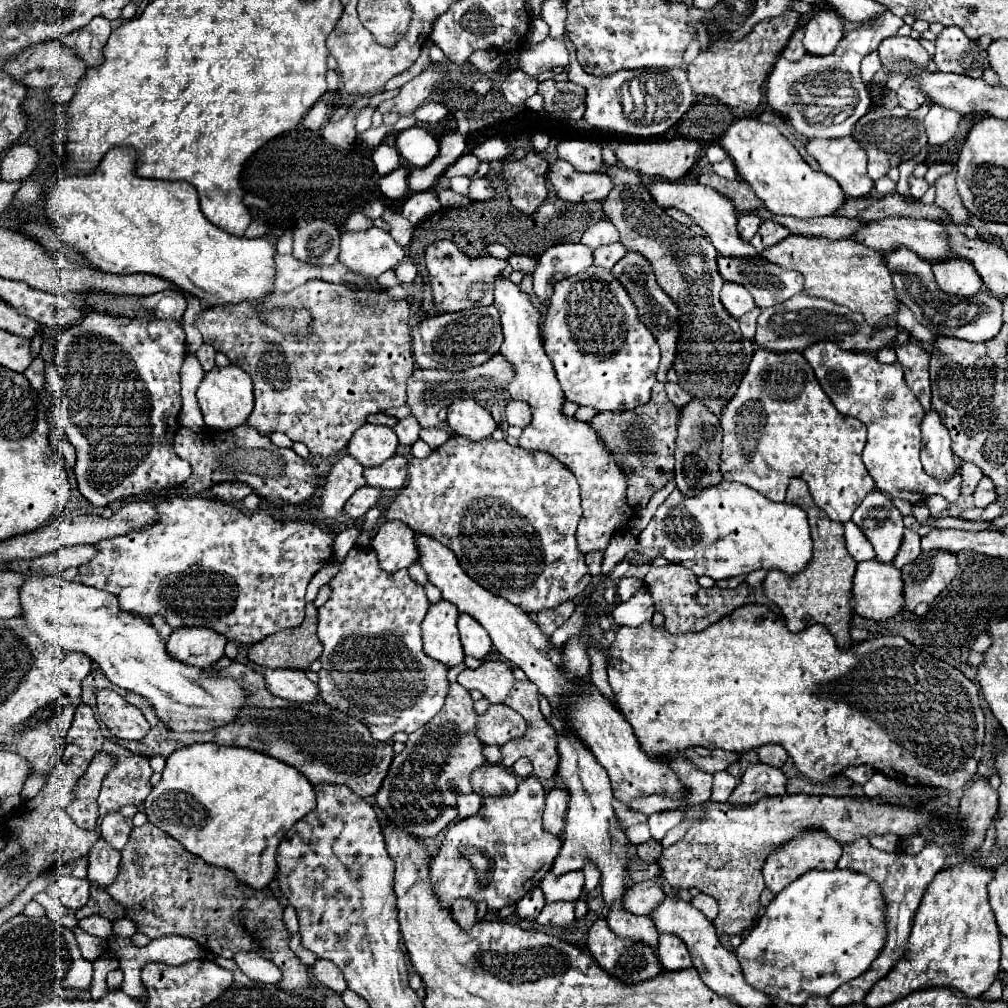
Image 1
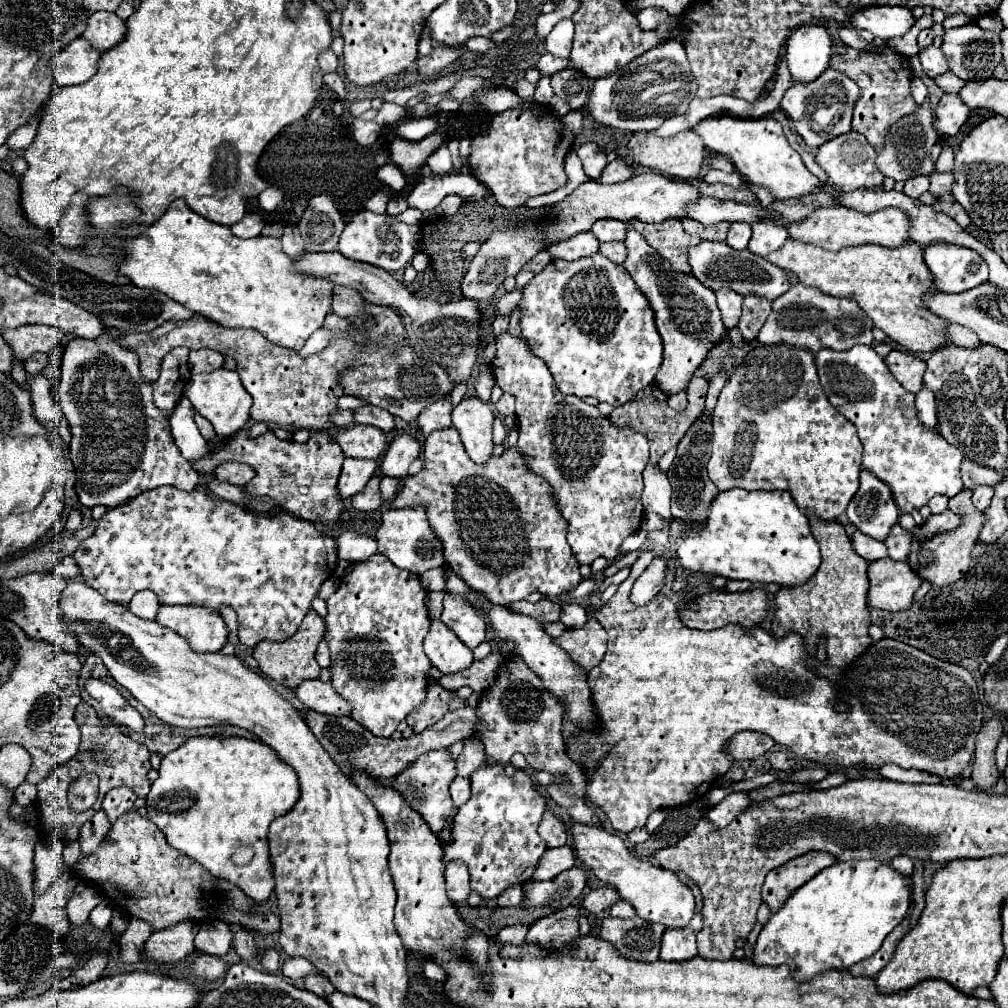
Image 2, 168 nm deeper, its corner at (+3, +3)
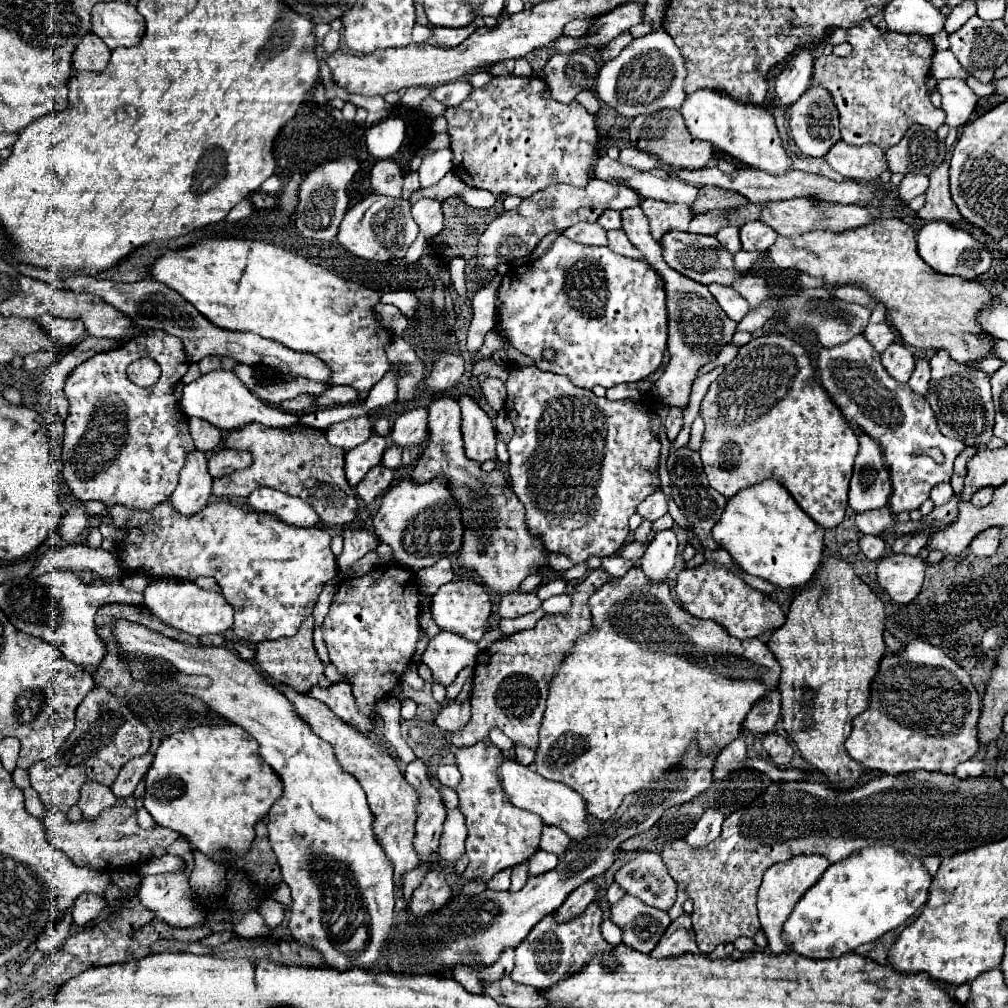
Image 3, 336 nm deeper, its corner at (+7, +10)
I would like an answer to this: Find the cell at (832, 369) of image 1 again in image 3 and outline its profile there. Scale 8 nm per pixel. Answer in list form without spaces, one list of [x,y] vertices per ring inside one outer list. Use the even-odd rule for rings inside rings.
[[[862,334],[854,336],[848,344],[822,350],[818,358],[818,372],[824,390],[840,408],[842,416],[882,446],[884,464],[888,466],[892,480],[892,494],[888,500],[892,514],[920,508],[936,484],[950,482],[954,460],[964,450],[964,442],[946,438],[938,430],[926,398],[916,394],[908,384],[900,384],[888,376],[880,362],[880,354]],[[930,448],[938,448],[946,460],[938,464],[928,454]]]

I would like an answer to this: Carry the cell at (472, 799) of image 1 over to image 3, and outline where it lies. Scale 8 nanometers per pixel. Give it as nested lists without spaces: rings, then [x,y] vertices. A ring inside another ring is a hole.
[[[438,766],[438,770],[436,770],[436,776],[438,776],[438,780],[444,784],[444,786],[448,786],[448,788],[456,788],[458,786],[458,782],[460,782],[460,770],[456,768],[456,766]]]

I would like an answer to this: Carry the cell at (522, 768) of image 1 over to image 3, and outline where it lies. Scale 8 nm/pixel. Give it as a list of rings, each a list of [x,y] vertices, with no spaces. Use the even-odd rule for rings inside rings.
[[[492,730],[492,734],[488,734],[488,736],[490,736],[492,744],[498,746],[504,754],[512,754],[512,752],[514,752],[514,744],[512,744],[512,740],[510,740],[502,730]]]

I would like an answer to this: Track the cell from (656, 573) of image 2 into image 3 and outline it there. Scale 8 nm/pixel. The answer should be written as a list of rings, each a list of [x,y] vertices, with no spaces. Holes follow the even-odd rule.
[[[672,528],[658,532],[652,544],[646,548],[644,556],[640,558],[640,568],[652,580],[666,578],[668,572],[674,568],[676,548],[678,548],[678,542],[676,542],[676,532]]]

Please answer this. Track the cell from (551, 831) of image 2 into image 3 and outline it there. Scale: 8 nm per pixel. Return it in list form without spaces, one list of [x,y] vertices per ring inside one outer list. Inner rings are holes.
[[[544,826],[542,842],[540,842],[542,850],[552,852],[556,856],[562,856],[568,850],[568,846],[570,846],[570,838],[568,838],[568,834],[564,834],[564,830],[552,828],[552,826]]]

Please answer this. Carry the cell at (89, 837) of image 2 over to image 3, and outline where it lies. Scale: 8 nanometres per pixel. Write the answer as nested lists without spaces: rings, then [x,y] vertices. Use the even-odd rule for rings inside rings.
[[[86,782],[80,790],[80,800],[78,800],[78,808],[82,810],[84,818],[96,818],[104,808],[114,806],[116,804],[116,796],[112,794],[112,790],[108,786],[102,786],[98,782]]]

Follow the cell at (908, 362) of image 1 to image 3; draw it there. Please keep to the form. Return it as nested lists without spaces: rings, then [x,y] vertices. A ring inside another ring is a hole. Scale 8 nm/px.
[[[892,344],[882,352],[882,366],[894,380],[906,384],[914,370],[914,356],[906,346]]]

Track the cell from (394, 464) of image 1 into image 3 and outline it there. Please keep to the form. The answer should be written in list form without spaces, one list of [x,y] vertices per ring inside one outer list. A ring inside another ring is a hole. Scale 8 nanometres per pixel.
[[[420,406],[412,412],[404,412],[390,432],[390,438],[398,446],[424,444],[428,438],[428,408]]]

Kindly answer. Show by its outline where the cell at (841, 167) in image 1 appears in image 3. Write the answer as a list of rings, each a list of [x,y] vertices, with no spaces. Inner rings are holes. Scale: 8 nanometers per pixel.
[[[844,140],[836,142],[826,156],[828,164],[846,178],[870,182],[888,170],[884,150],[876,144],[850,146]]]

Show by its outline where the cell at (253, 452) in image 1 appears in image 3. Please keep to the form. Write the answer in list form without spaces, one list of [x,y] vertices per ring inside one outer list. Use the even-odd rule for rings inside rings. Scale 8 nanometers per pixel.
[[[246,424],[228,434],[226,448],[252,452],[252,466],[232,474],[232,496],[248,496],[252,490],[268,486],[290,496],[306,500],[326,526],[342,526],[356,518],[358,500],[344,474],[346,450],[326,442],[324,432],[306,424],[292,428],[268,428],[264,424]]]

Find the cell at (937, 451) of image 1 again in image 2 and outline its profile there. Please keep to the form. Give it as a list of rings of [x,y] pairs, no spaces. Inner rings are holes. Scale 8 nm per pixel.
[[[922,387],[920,393],[916,393],[916,411],[918,419],[922,421],[924,429],[938,431],[938,417],[936,417],[936,403],[934,403],[934,393]]]

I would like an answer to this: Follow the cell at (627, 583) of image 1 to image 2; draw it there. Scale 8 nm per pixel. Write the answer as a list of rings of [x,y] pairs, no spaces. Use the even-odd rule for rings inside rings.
[[[644,551],[638,561],[632,565],[632,571],[628,575],[626,581],[622,581],[618,585],[618,591],[614,593],[614,597],[604,603],[598,605],[594,611],[594,617],[602,623],[602,627],[608,633],[608,651],[604,655],[604,659],[590,669],[588,673],[588,683],[592,687],[592,697],[594,697],[594,705],[598,709],[600,715],[600,725],[602,729],[598,733],[580,733],[578,737],[574,737],[570,741],[570,759],[576,761],[578,765],[586,765],[592,769],[590,775],[590,785],[588,785],[588,799],[596,805],[600,805],[606,813],[606,817],[610,819],[612,827],[616,831],[622,833],[630,833],[634,827],[644,827],[646,819],[652,811],[656,809],[670,809],[670,807],[680,807],[680,805],[688,805],[692,801],[702,799],[712,785],[718,781],[718,777],[726,774],[730,763],[724,759],[722,747],[728,743],[728,739],[734,733],[740,731],[756,731],[756,733],[764,733],[768,737],[774,739],[774,743],[786,747],[788,751],[792,751],[796,757],[814,761],[814,763],[822,763],[822,765],[844,765],[844,767],[856,767],[860,763],[866,763],[870,769],[880,769],[886,763],[894,763],[900,765],[904,769],[920,769],[920,771],[928,771],[932,775],[938,775],[942,779],[954,779],[958,775],[964,773],[964,769],[970,765],[972,757],[974,757],[974,743],[976,743],[976,735],[982,729],[982,703],[980,703],[980,695],[978,695],[978,685],[974,681],[974,677],[970,675],[970,671],[966,671],[964,667],[958,667],[954,663],[946,663],[940,659],[930,657],[928,653],[914,649],[902,641],[894,641],[894,639],[880,639],[880,641],[872,641],[872,645],[864,651],[864,655],[860,655],[852,665],[848,665],[846,669],[842,669],[840,673],[840,681],[828,681],[826,677],[818,677],[814,667],[810,665],[810,659],[816,659],[820,663],[826,661],[826,645],[824,645],[824,635],[818,637],[818,643],[814,645],[814,657],[810,655],[810,645],[804,641],[804,637],[796,635],[796,633],[788,633],[784,637],[774,637],[772,633],[768,633],[766,629],[762,629],[760,625],[756,627],[742,627],[742,625],[728,625],[728,627],[720,627],[720,629],[712,629],[712,631],[700,631],[700,629],[690,629],[686,627],[676,609],[674,603],[664,597],[664,595],[656,595],[648,605],[644,607],[634,607],[630,603],[630,589],[634,585],[634,581],[638,579],[638,575],[652,563],[654,555],[650,551]],[[844,701],[846,703],[846,711],[838,711],[838,703]]]

